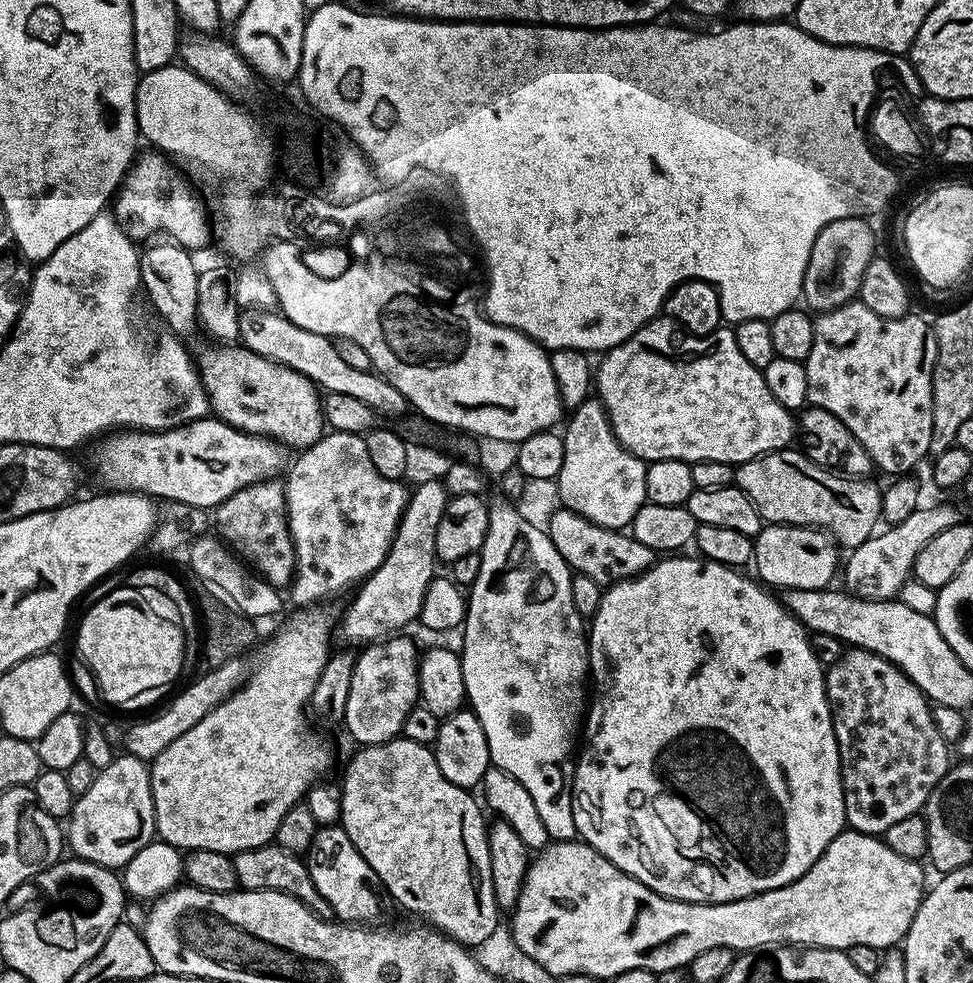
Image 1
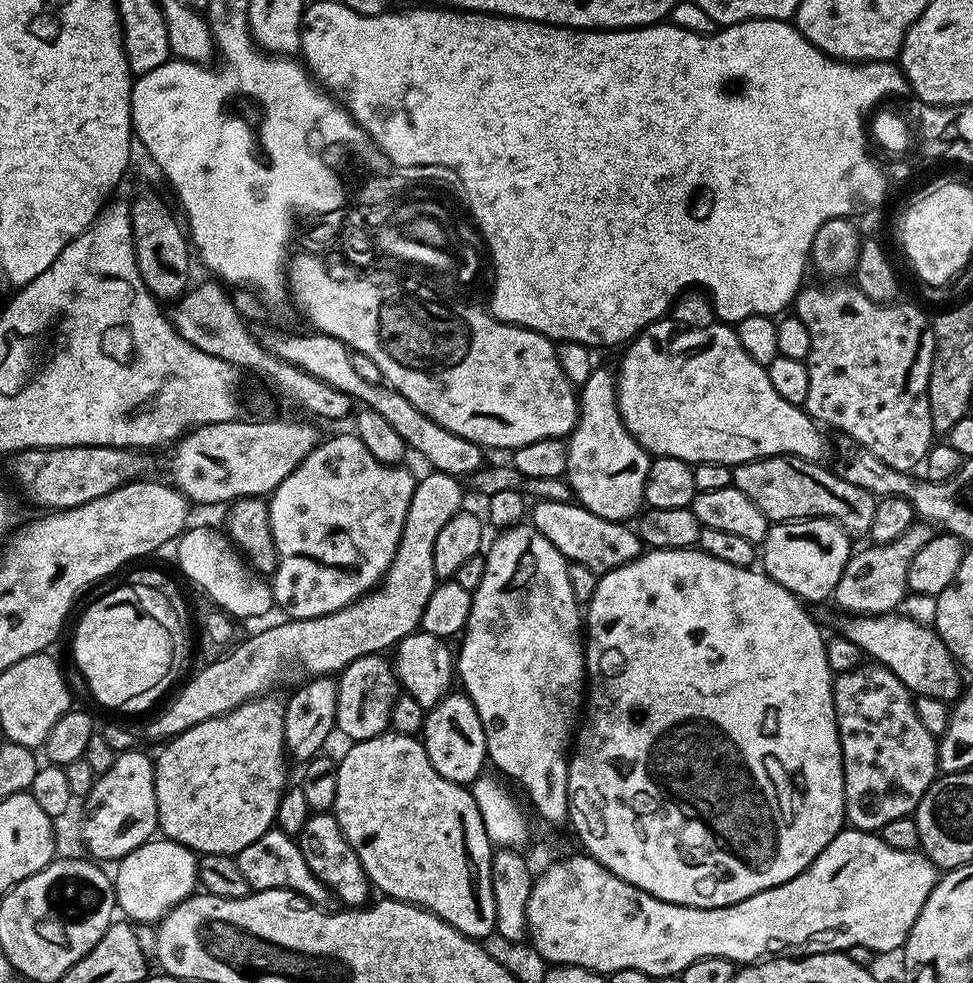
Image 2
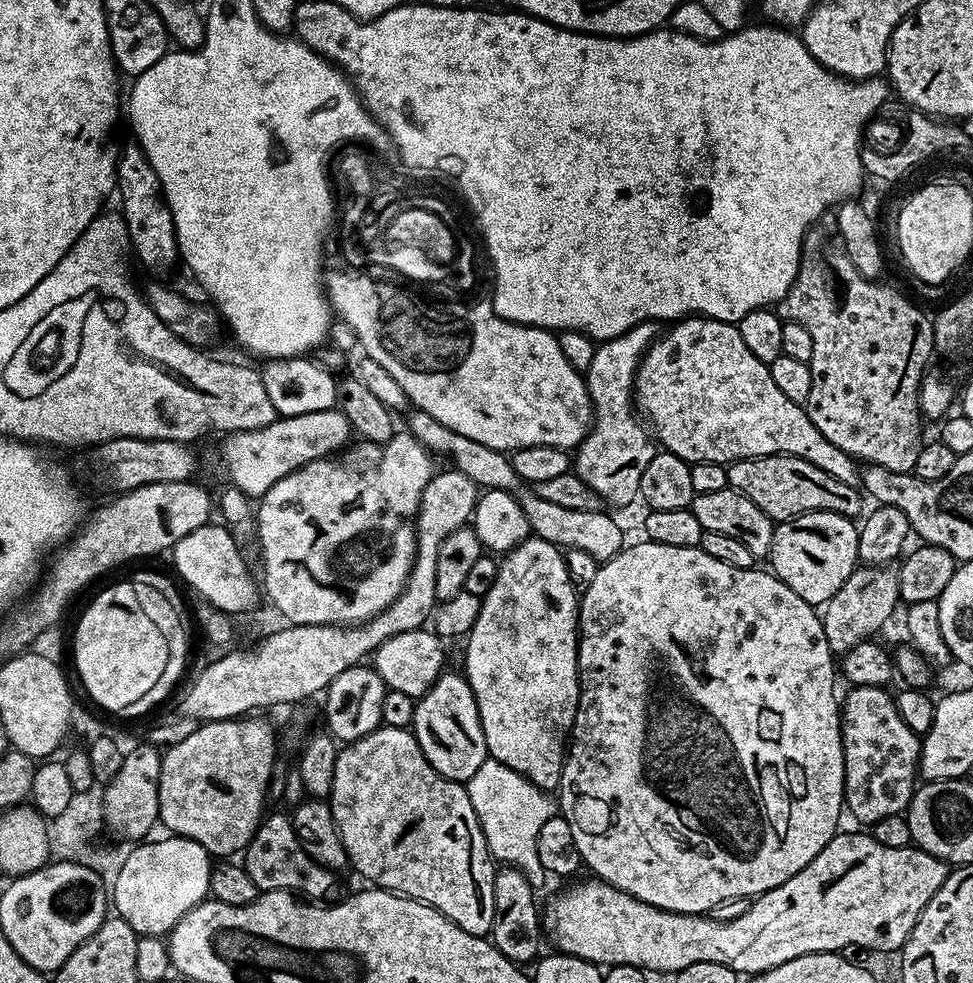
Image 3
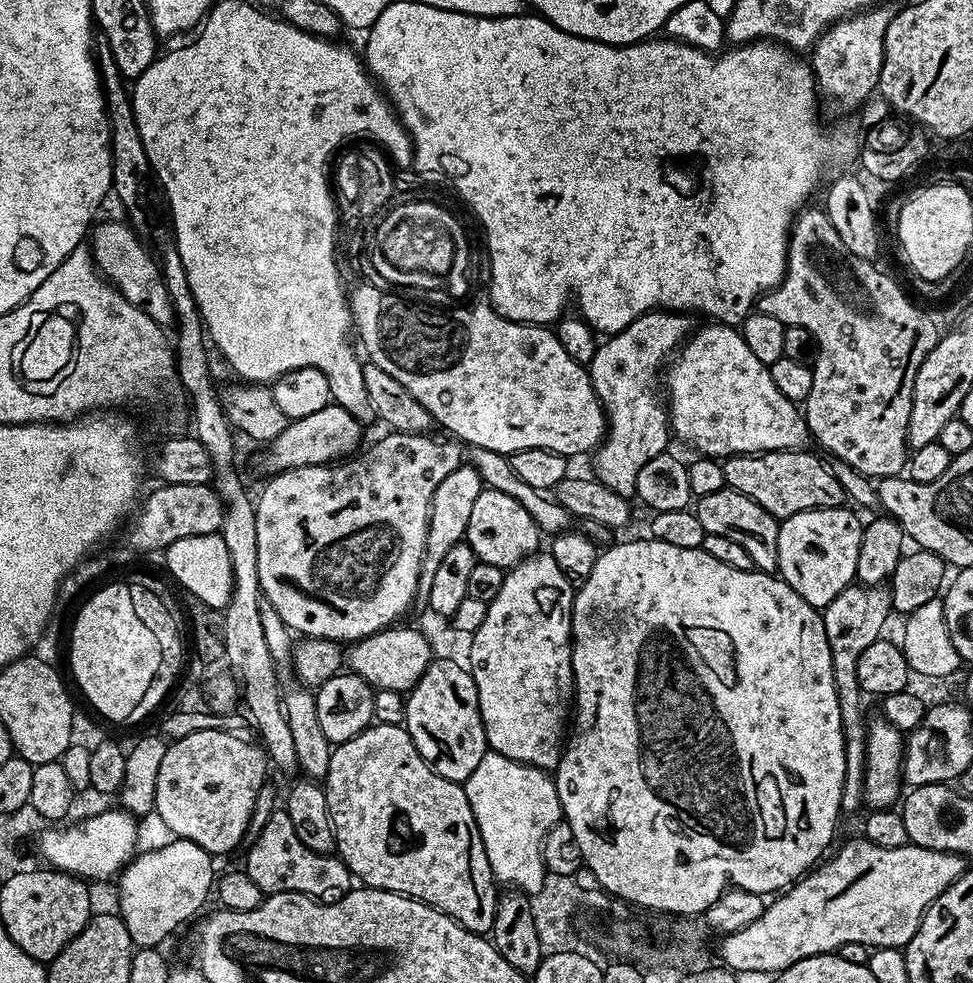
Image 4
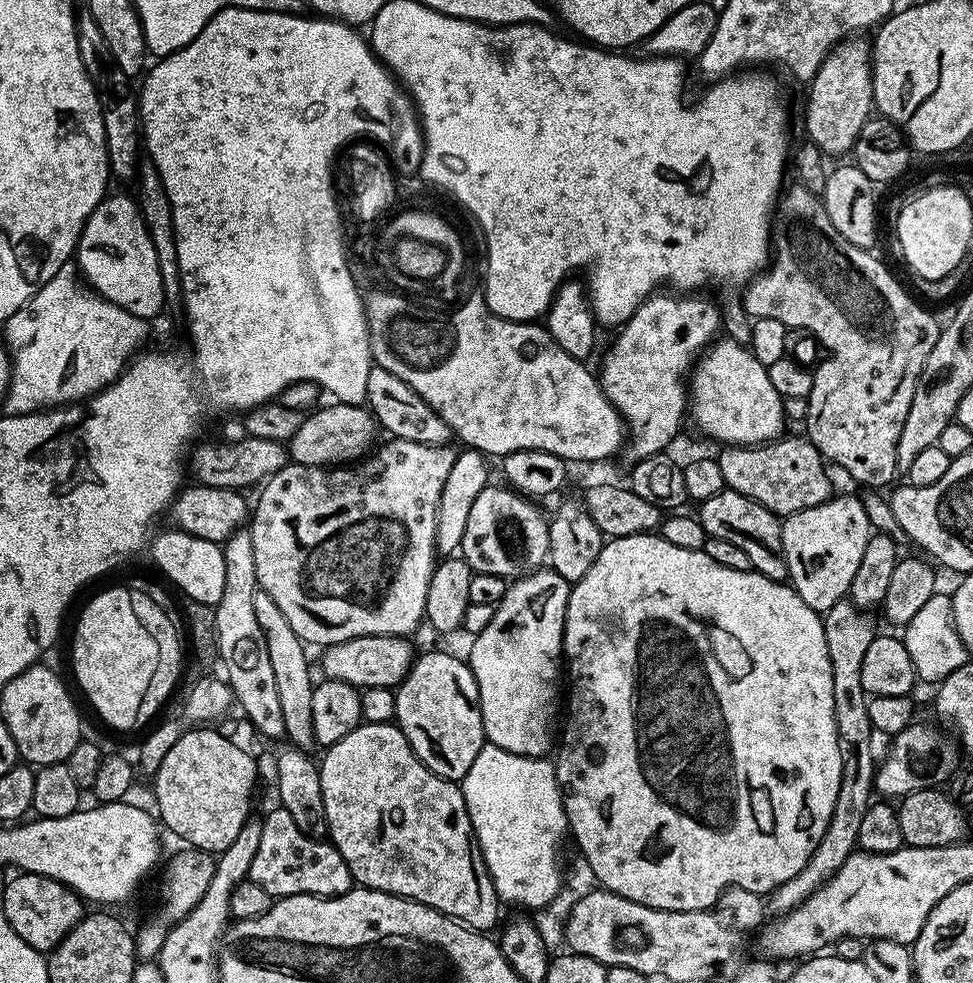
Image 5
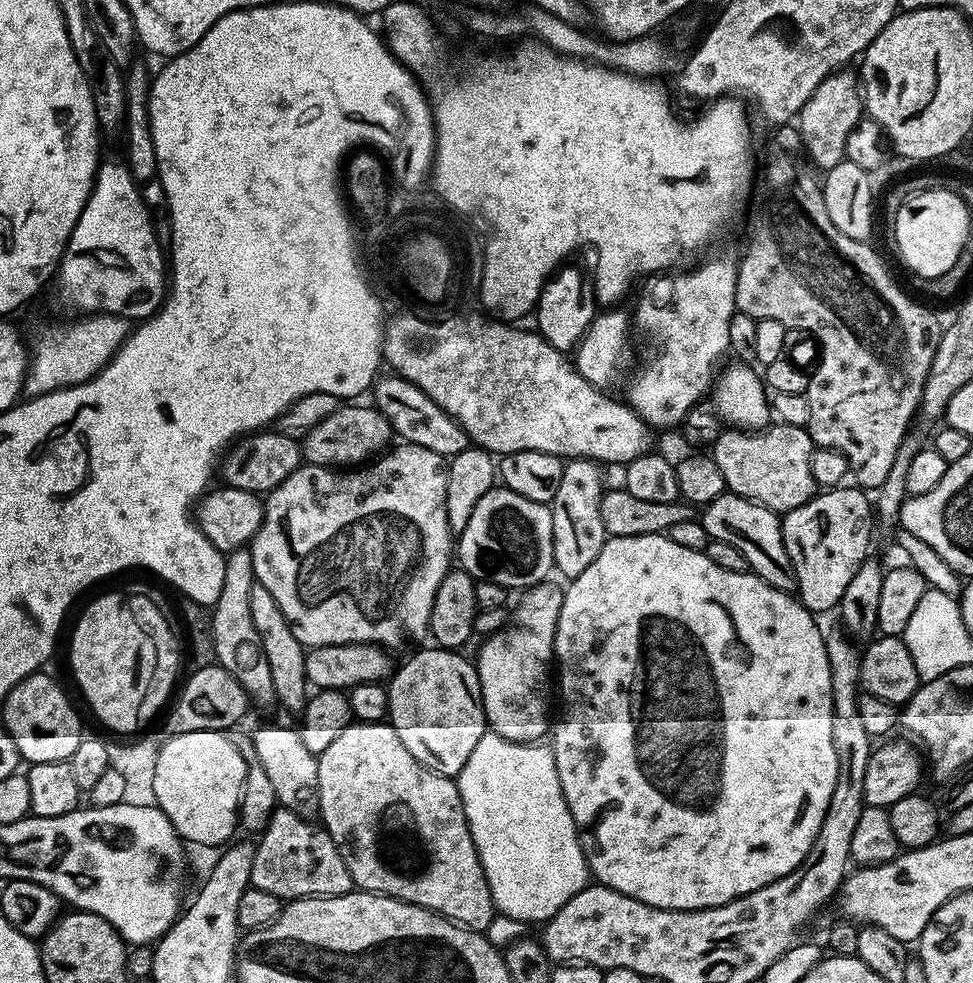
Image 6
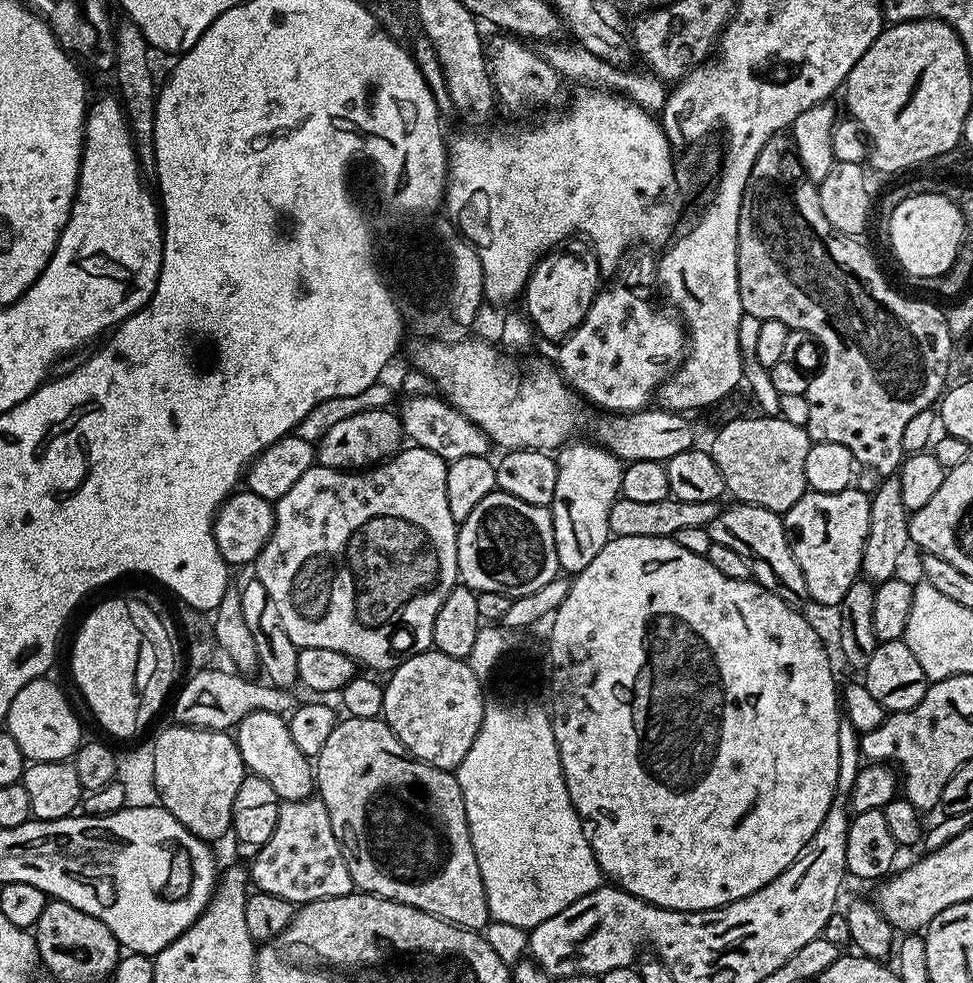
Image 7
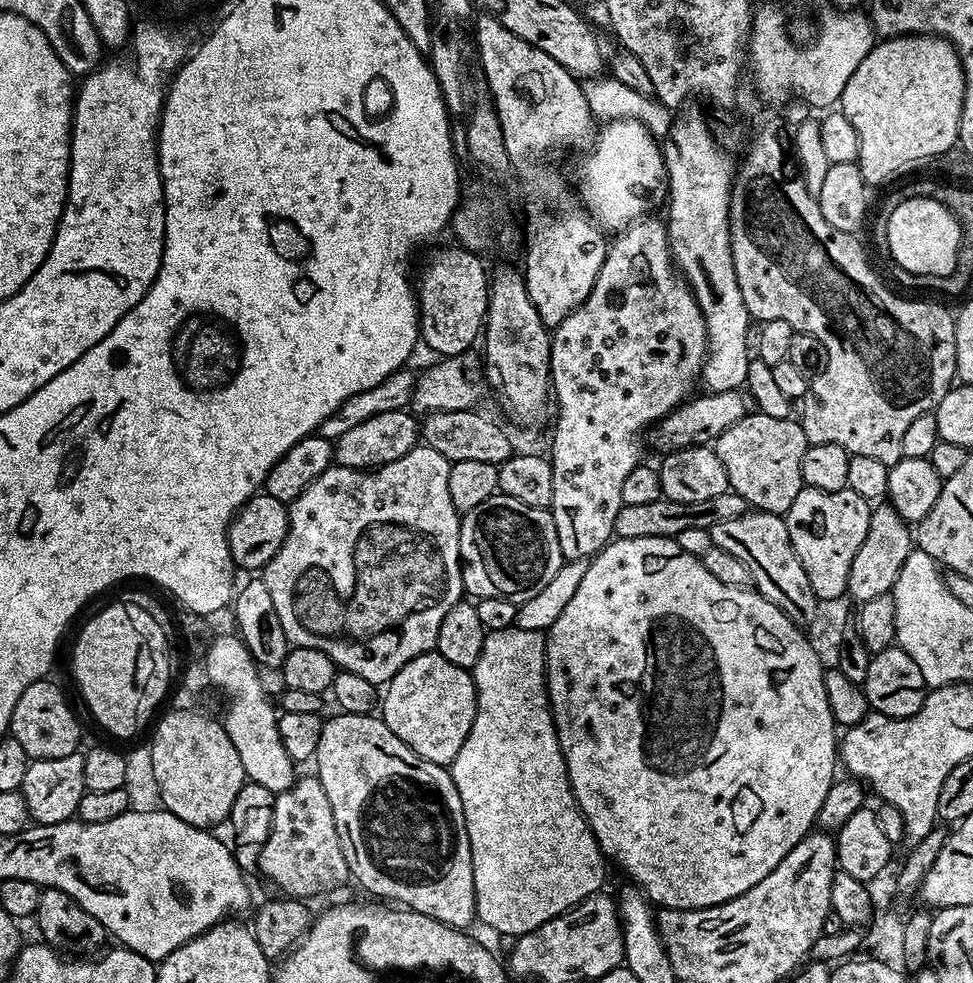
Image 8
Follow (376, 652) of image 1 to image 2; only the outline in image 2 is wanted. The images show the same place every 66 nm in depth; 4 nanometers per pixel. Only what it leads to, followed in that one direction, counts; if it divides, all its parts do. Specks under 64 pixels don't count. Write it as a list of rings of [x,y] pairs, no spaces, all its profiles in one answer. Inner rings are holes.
[[[380,654],[358,658],[339,673],[335,731],[349,736],[349,741],[374,738],[389,731],[392,707],[398,698],[398,681],[395,667],[384,659]]]

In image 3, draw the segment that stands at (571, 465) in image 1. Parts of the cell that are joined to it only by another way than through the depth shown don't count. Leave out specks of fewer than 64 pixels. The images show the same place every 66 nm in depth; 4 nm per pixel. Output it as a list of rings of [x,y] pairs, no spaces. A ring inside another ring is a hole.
[[[652,322],[639,324],[626,330],[626,334],[622,334],[618,338],[603,341],[597,347],[586,373],[586,383],[592,403],[592,427],[585,434],[580,447],[575,449],[574,471],[577,476],[582,478],[582,482],[586,482],[586,486],[590,486],[590,490],[594,490],[600,495],[600,499],[605,505],[628,504],[632,499],[635,501],[639,497],[642,474],[645,472],[646,466],[650,466],[650,458],[654,458],[658,451],[649,429],[642,423],[641,417],[634,407],[636,371],[648,345],[658,335],[656,328],[657,325]]]

